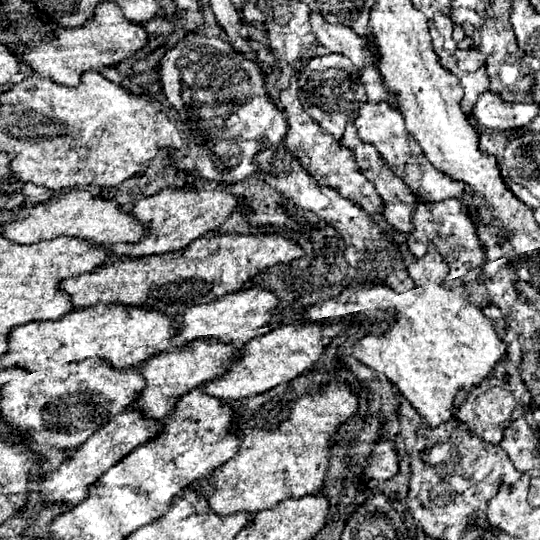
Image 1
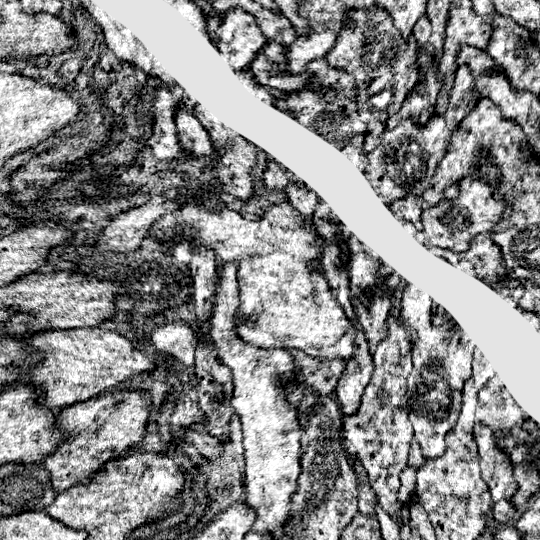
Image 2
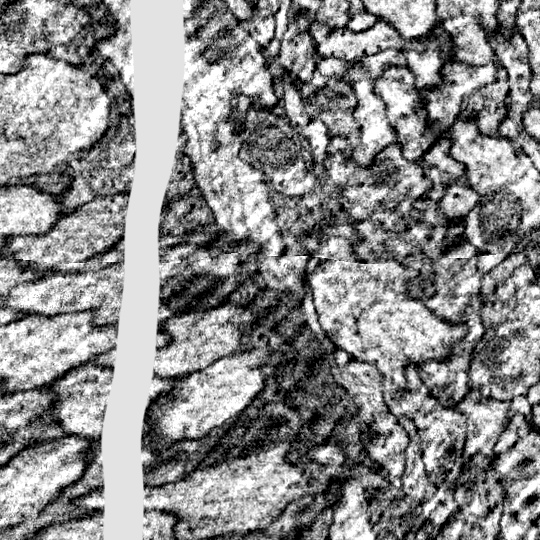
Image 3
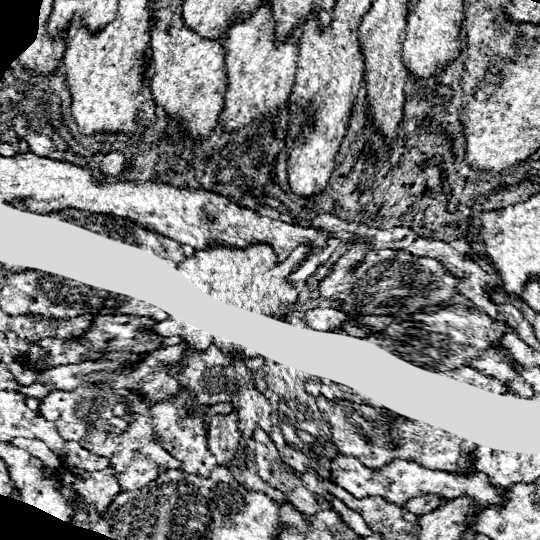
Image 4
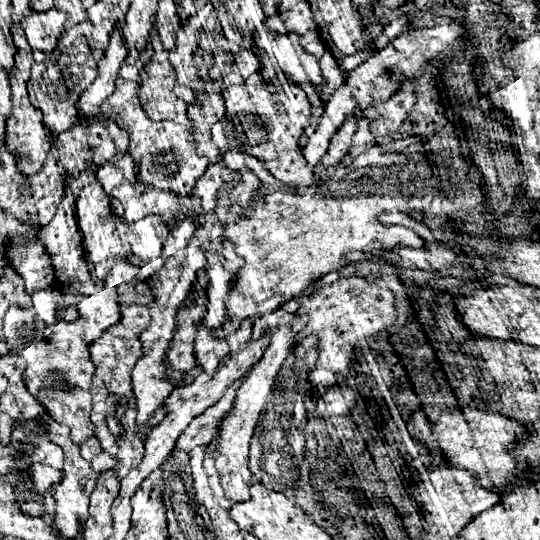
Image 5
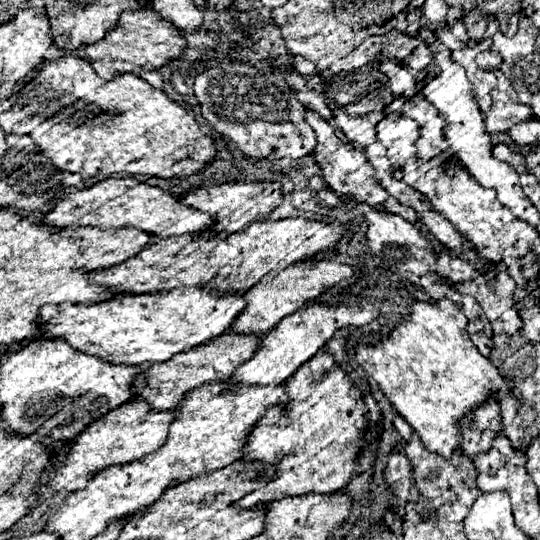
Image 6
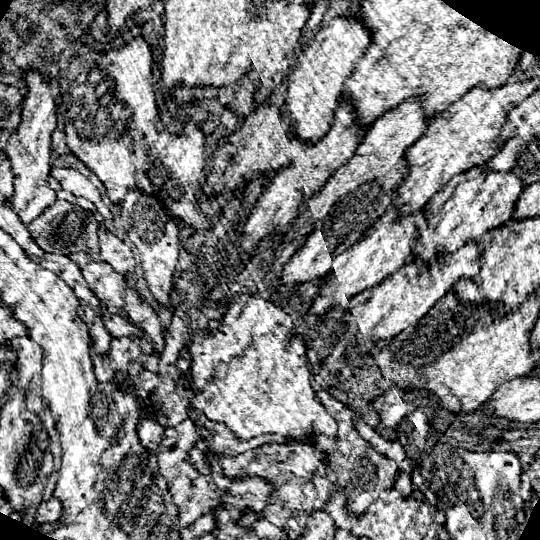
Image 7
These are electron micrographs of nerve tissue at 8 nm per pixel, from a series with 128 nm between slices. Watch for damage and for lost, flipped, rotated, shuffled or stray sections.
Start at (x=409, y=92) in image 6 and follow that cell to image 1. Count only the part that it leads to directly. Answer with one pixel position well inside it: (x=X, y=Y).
(x=335, y=38)

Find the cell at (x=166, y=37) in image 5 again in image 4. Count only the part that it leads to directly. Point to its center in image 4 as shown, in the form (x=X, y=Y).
(x=426, y=503)

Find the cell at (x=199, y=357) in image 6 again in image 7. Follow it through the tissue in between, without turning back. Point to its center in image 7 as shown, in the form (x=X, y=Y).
(x=470, y=202)

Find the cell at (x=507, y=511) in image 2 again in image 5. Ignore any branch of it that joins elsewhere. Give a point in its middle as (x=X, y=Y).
(x=30, y=443)

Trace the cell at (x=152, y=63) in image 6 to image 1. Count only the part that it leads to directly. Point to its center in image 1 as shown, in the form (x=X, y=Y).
(x=63, y=54)

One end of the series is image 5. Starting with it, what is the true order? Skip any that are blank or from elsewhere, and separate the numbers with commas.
5, 2, 4, 3, 7, 1, 6

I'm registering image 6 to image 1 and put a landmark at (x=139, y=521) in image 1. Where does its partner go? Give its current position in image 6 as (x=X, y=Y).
(x=113, y=524)

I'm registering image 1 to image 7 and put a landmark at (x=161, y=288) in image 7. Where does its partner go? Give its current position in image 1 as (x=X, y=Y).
(x=323, y=204)

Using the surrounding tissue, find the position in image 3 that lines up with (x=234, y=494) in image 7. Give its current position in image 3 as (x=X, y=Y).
(x=534, y=367)

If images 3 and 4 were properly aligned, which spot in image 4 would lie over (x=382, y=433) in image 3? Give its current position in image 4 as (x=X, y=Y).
(x=69, y=302)

